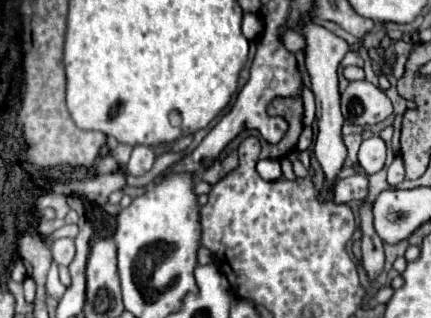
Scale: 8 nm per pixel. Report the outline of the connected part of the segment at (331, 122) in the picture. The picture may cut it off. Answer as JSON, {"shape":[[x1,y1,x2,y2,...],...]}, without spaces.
{"shape":[[304,18,304,36,306,36,306,70,312,78,312,92,316,96,316,126,318,126,318,134,314,138,314,154,316,160,320,162,320,168,324,172,324,186,318,194,318,198,322,202,328,202,334,198,332,186,338,182,338,172,344,166,346,160,346,144,342,140,342,124,344,124,344,116,340,112,340,94,338,94,338,74,336,68,340,64,340,60,344,58,344,54,350,50,350,46,346,44,346,40,338,38,336,34,328,32,326,28,314,24,310,18]]}

